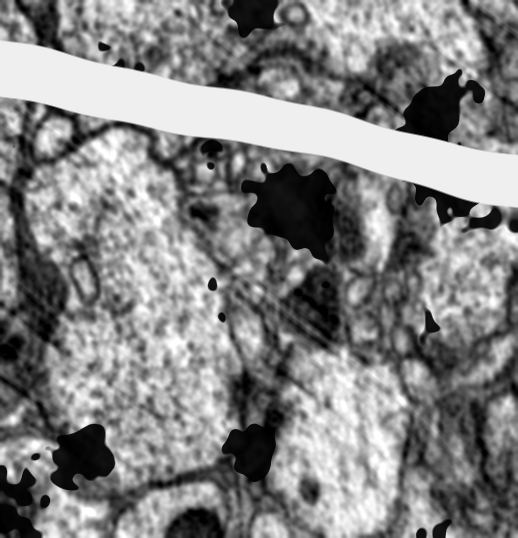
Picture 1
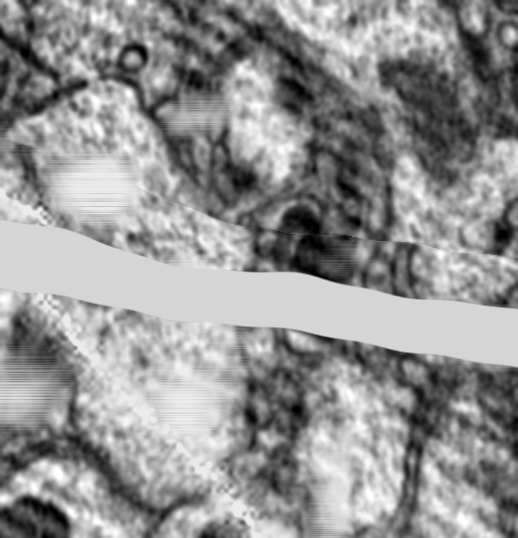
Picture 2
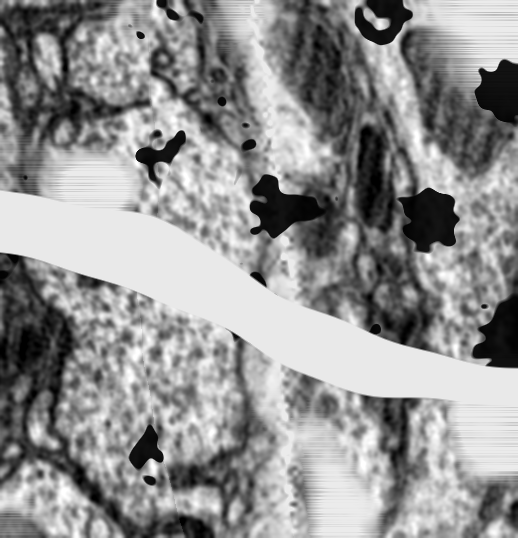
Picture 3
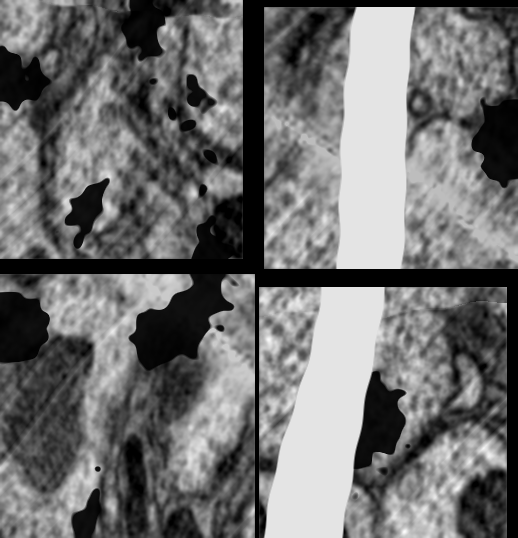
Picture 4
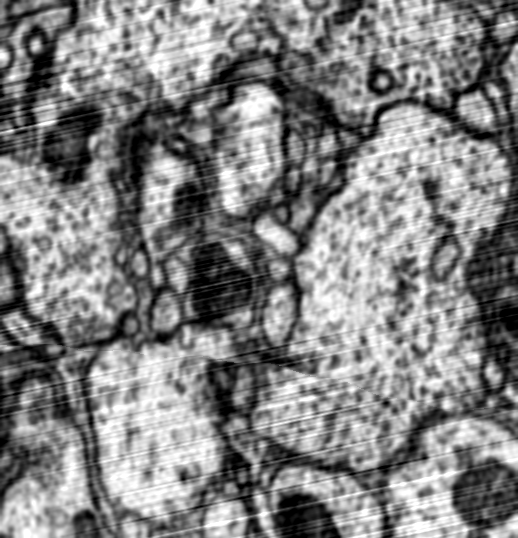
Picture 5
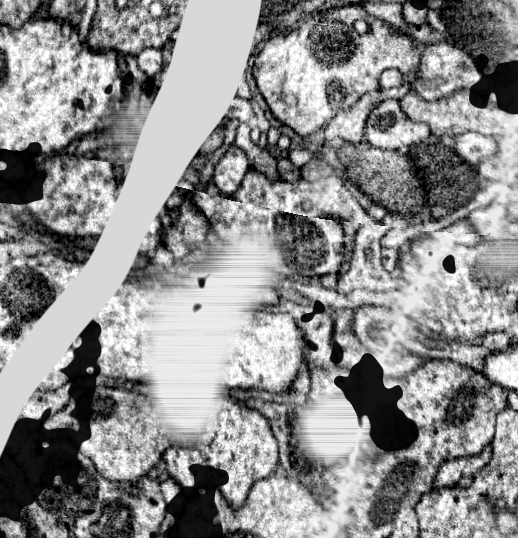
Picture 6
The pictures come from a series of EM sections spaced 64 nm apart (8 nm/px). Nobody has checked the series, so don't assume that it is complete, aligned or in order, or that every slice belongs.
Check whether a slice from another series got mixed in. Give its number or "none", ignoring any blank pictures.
6

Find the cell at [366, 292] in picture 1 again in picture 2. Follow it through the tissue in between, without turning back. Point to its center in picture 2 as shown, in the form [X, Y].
[366, 249]

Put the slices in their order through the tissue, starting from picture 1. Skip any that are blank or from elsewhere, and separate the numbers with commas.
1, 5, 2, 4, 3

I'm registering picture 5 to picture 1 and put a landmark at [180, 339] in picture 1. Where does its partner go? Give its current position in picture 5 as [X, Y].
[350, 315]

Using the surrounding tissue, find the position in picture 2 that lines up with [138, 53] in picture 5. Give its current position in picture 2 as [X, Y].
[372, 36]

